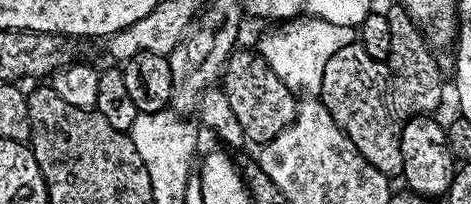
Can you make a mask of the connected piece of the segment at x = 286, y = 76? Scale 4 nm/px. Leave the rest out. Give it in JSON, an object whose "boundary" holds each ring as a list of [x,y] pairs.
{"boundary":[[[301,18],[293,19],[291,22],[284,22],[279,25],[277,32],[272,32],[264,40],[264,49],[262,55],[269,67],[276,72],[278,78],[289,86],[297,86],[296,84],[312,84],[319,85],[322,74],[326,70],[326,62],[330,62],[330,58],[340,48],[345,48],[347,44],[353,43],[353,29],[346,26],[334,26],[325,20],[319,21],[318,26],[315,23],[307,24]]]}

